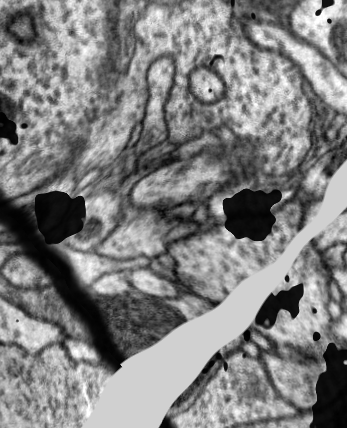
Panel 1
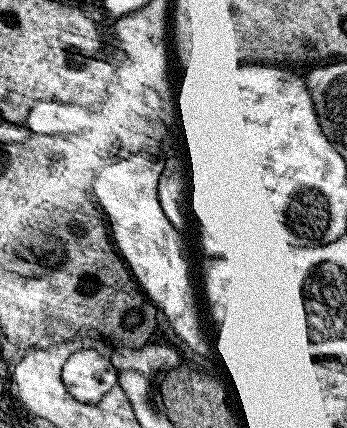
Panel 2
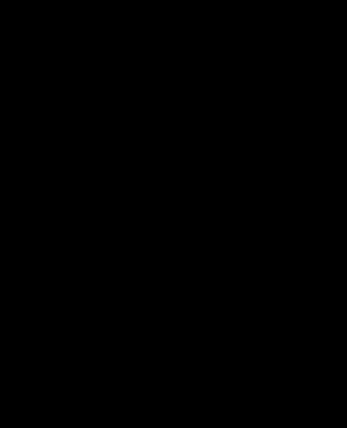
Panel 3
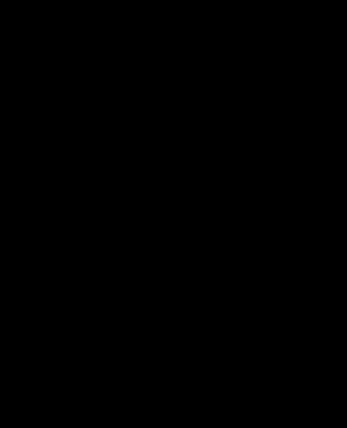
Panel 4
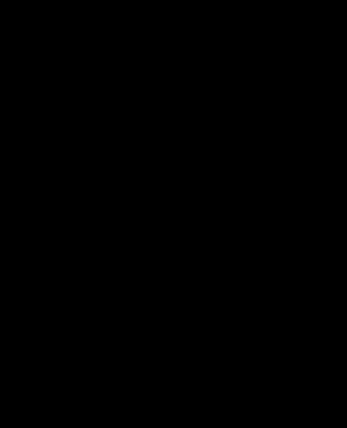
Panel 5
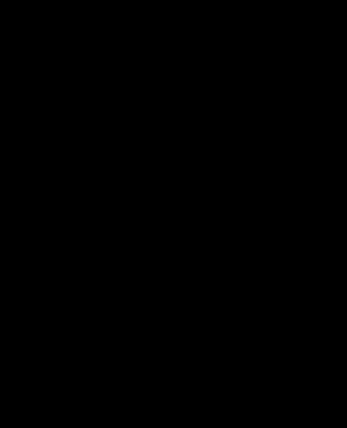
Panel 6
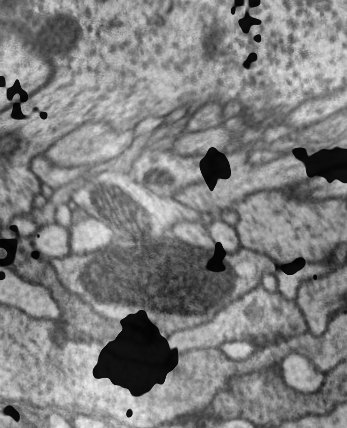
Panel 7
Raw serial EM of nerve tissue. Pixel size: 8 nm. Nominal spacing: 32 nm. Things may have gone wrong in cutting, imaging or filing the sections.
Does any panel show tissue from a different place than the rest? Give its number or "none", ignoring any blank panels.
2

